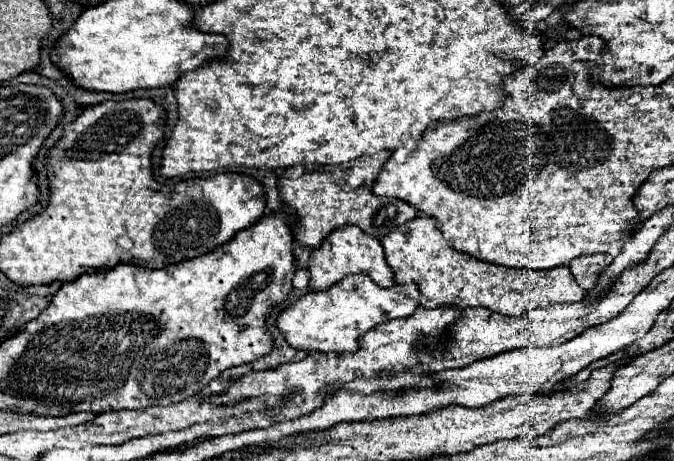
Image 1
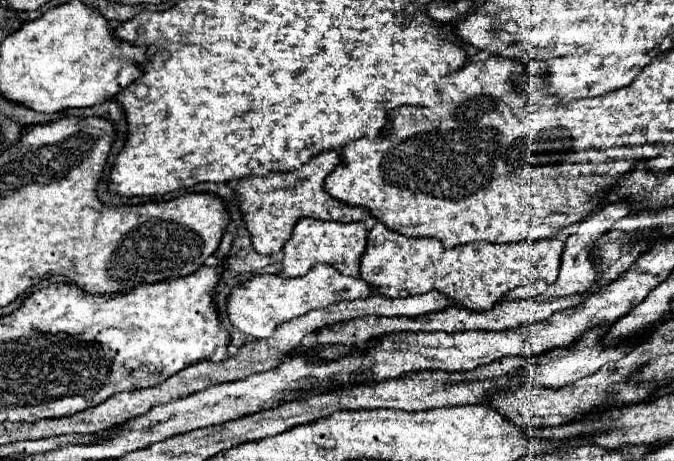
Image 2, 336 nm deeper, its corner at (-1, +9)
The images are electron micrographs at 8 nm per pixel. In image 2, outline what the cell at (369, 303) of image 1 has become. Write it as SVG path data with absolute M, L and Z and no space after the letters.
M315 265L303 277L281 277L281 275L255 275L249 281L237 285L227 297L227 315L233 327L253 339L271 337L277 325L305 315L311 309L321 309L339 301L353 301L369 297L371 289L359 277L345 277L329 265Z

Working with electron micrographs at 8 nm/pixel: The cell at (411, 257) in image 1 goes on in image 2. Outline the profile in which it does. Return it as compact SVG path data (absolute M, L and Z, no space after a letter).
M375 225L367 235L367 249L361 255L361 279L369 283L377 293L385 297L411 297L421 295L429 291L439 291L449 301L463 309L471 311L487 311L491 309L507 291L519 285L529 285L539 279L547 283L555 283L559 275L561 265L561 253L563 253L563 241L557 239L544 239L531 241L531 243L513 243L513 245L493 245L493 243L467 243L453 249L445 249L437 239L413 239L399 233L393 233L391 229L385 229L385 225Z

